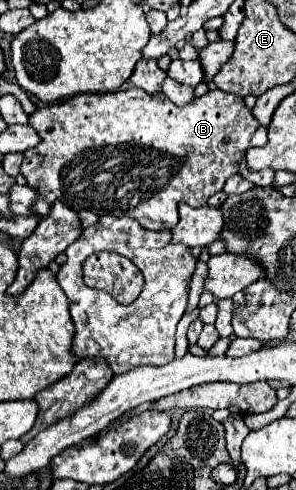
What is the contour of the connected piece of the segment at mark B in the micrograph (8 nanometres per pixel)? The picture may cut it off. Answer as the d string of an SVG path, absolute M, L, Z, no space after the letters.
M129 86L129 88L121 88L117 92L109 92L109 94L79 94L79 96L73 96L65 102L57 102L57 104L51 104L51 106L43 106L39 110L35 110L31 116L29 116L29 124L39 132L41 136L41 142L35 146L35 148L29 148L25 152L25 162L21 166L21 174L27 178L27 184L33 186L33 188L39 188L39 198L37 198L37 214L39 216L45 216L51 208L51 204L55 200L61 200L65 206L73 208L73 210L91 210L93 214L97 216L105 216L105 214L113 214L113 216L129 216L129 218L135 218L139 220L139 224L147 230L171 230L175 226L175 218L177 218L177 204L183 200L187 202L189 206L197 208L197 206L205 206L207 200L221 192L227 178L237 174L239 172L239 164L241 160L245 158L245 152L247 148L251 146L265 146L267 144L267 129L261 128L261 124L257 122L257 118L253 116L253 112L245 106L243 98L241 96L235 96L235 94L227 94L227 92L221 92L221 90L213 90L213 92L207 92L205 96L201 98L193 98L189 104L185 106L175 106L163 92L157 92L157 94L147 94L145 90L139 90L135 86Z

